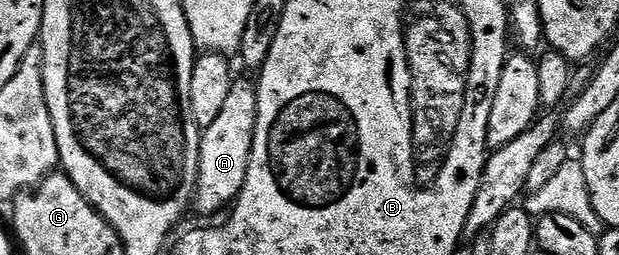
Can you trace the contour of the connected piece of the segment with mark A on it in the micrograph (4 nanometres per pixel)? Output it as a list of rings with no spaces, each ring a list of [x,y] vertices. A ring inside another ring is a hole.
[[[234,80],[227,99],[219,110],[219,119],[203,130],[199,147],[199,175],[197,190],[193,193],[192,208],[209,217],[220,209],[228,210],[241,193],[247,179],[247,167],[253,150],[257,126],[257,85],[254,82]]]

